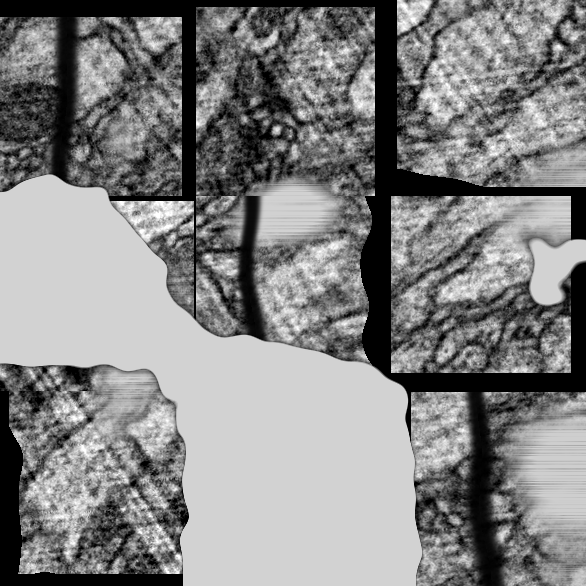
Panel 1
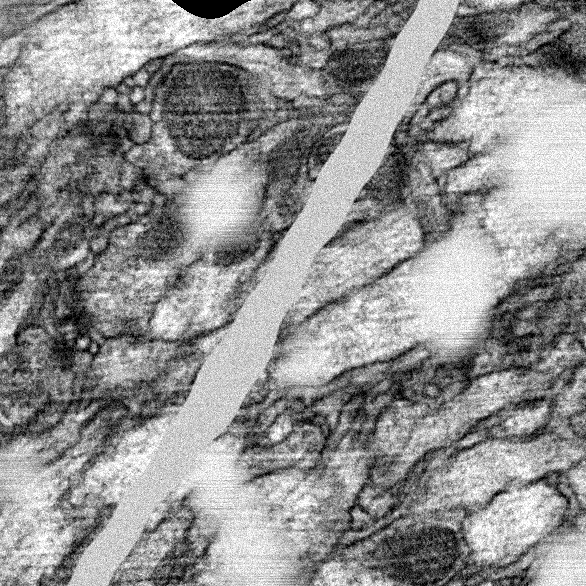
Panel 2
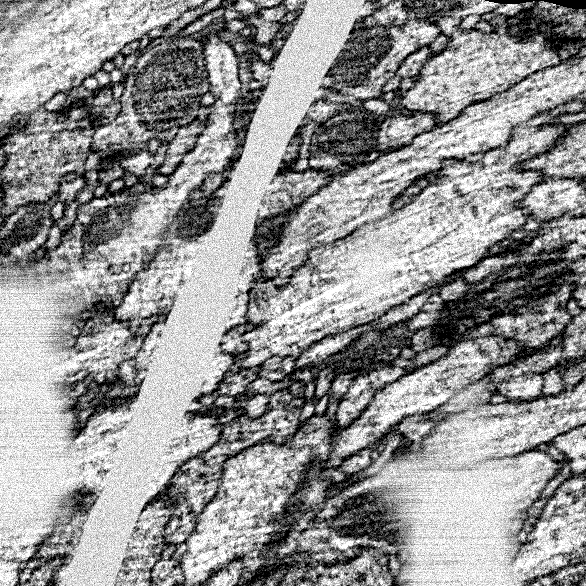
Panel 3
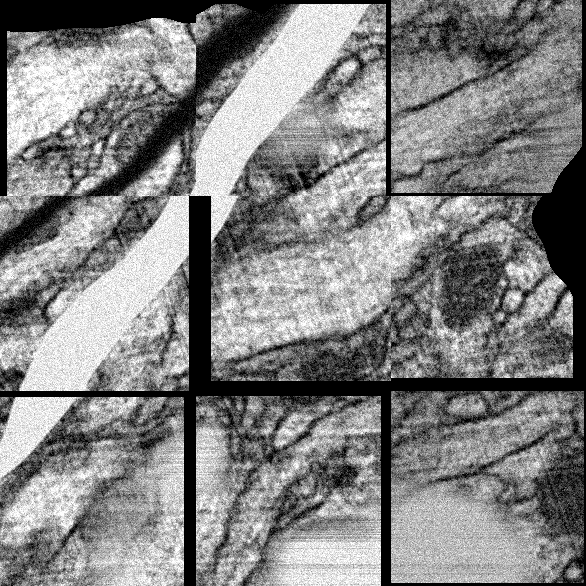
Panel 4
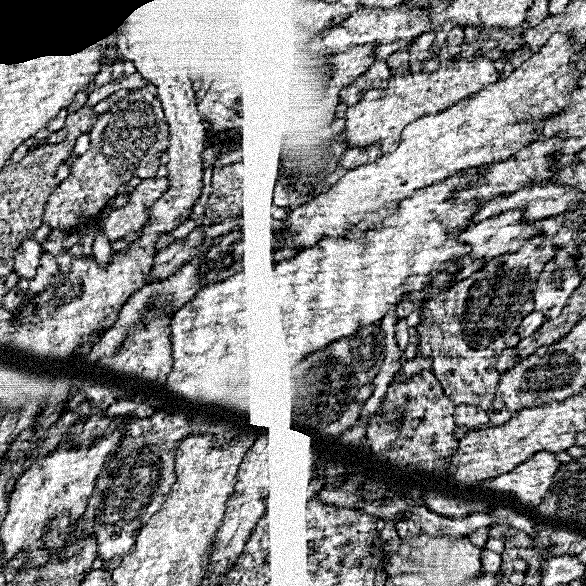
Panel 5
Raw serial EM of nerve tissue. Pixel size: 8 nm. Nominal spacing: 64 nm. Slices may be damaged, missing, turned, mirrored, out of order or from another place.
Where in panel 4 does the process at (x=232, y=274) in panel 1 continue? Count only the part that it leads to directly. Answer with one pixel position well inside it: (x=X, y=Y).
(x=334, y=150)

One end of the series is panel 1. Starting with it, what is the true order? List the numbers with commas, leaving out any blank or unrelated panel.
1, 2, 3, 4, 5

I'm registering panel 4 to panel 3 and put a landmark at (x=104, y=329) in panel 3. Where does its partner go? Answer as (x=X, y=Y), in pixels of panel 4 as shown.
(x=30, y=322)

